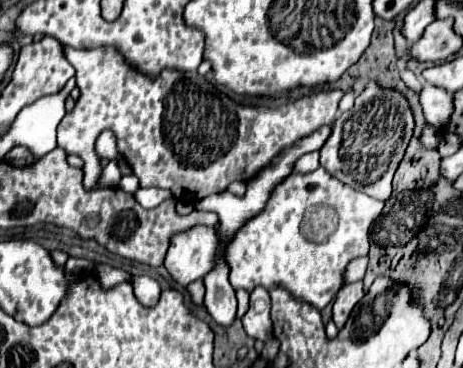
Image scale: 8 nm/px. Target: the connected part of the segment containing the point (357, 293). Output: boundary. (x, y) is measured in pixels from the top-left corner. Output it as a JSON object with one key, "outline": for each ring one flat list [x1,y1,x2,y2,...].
{"outline":[[356,281,356,283,346,283,338,293,336,293,336,299,334,299,334,323,338,329,344,327,348,315,352,313,354,305,364,297,364,291,362,291,362,281]]}

